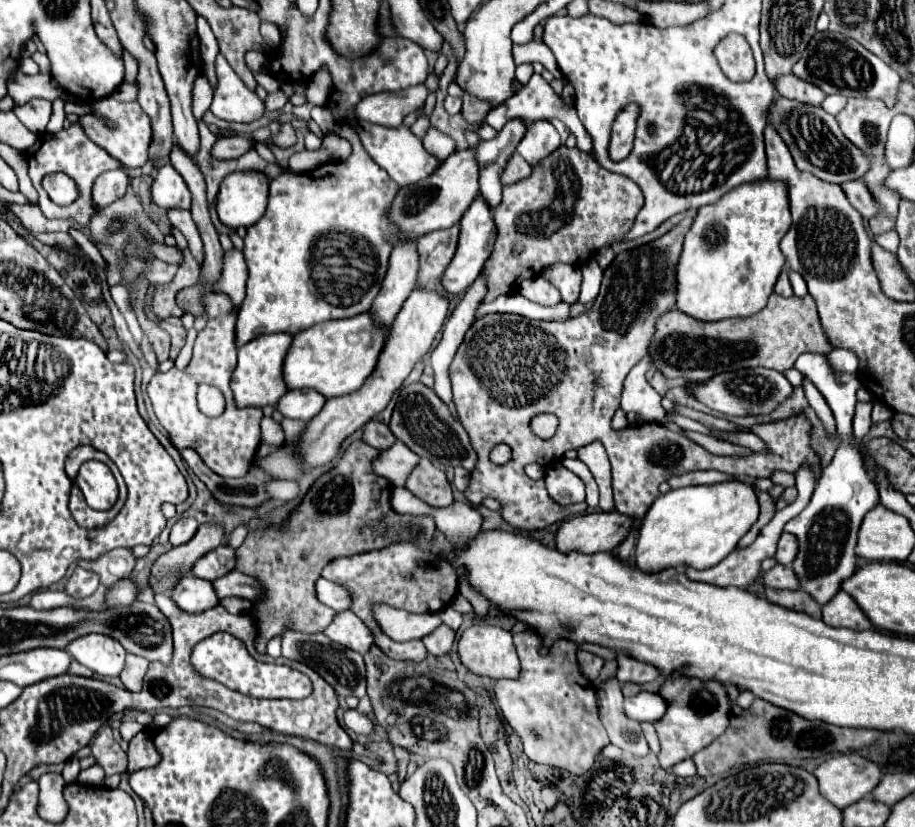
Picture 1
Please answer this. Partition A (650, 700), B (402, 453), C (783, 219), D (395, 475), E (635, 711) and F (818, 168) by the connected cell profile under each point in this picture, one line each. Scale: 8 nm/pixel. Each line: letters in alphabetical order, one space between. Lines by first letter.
A E
B D
C
F

